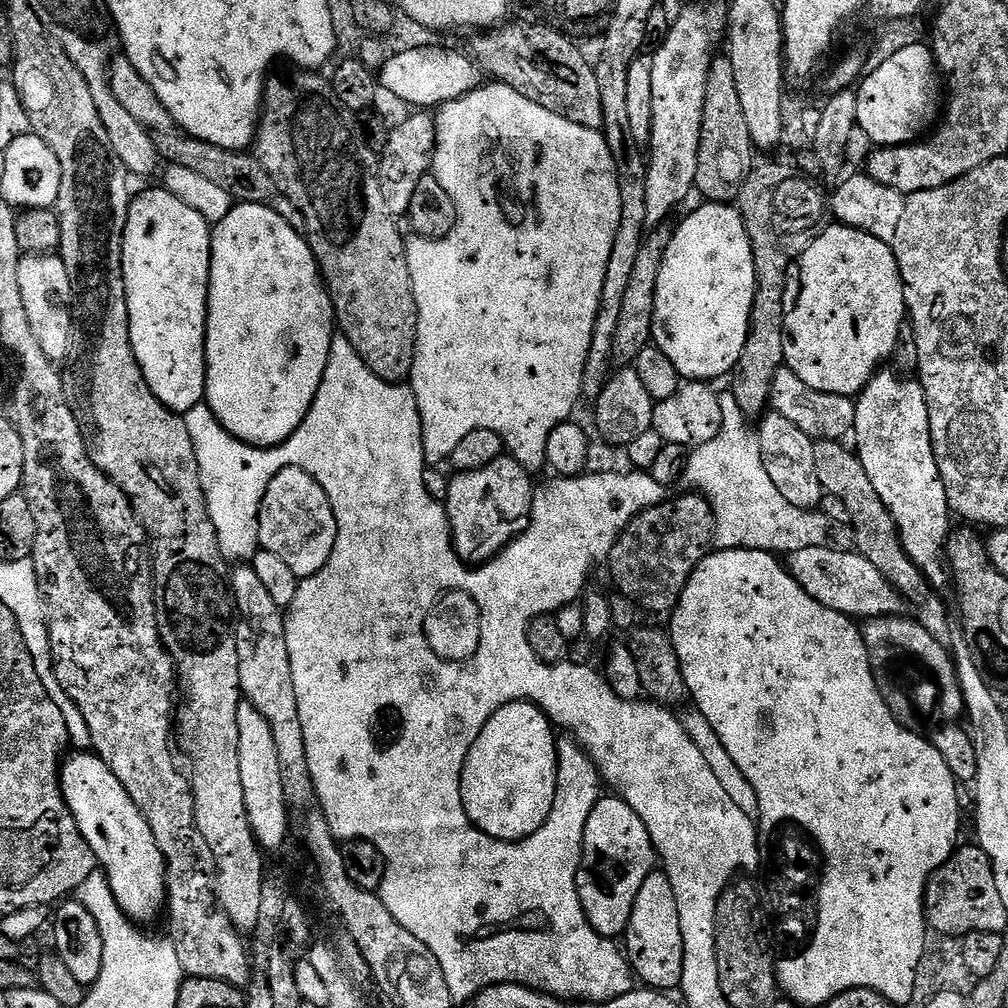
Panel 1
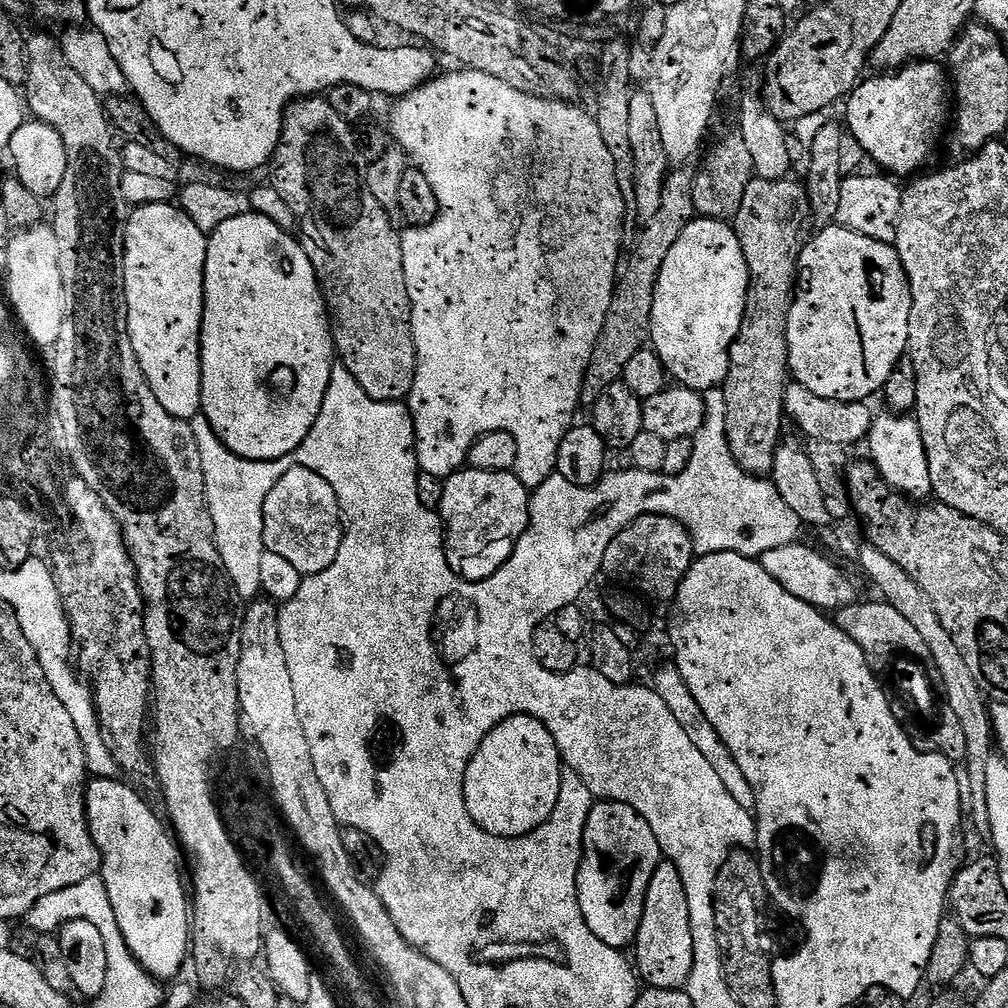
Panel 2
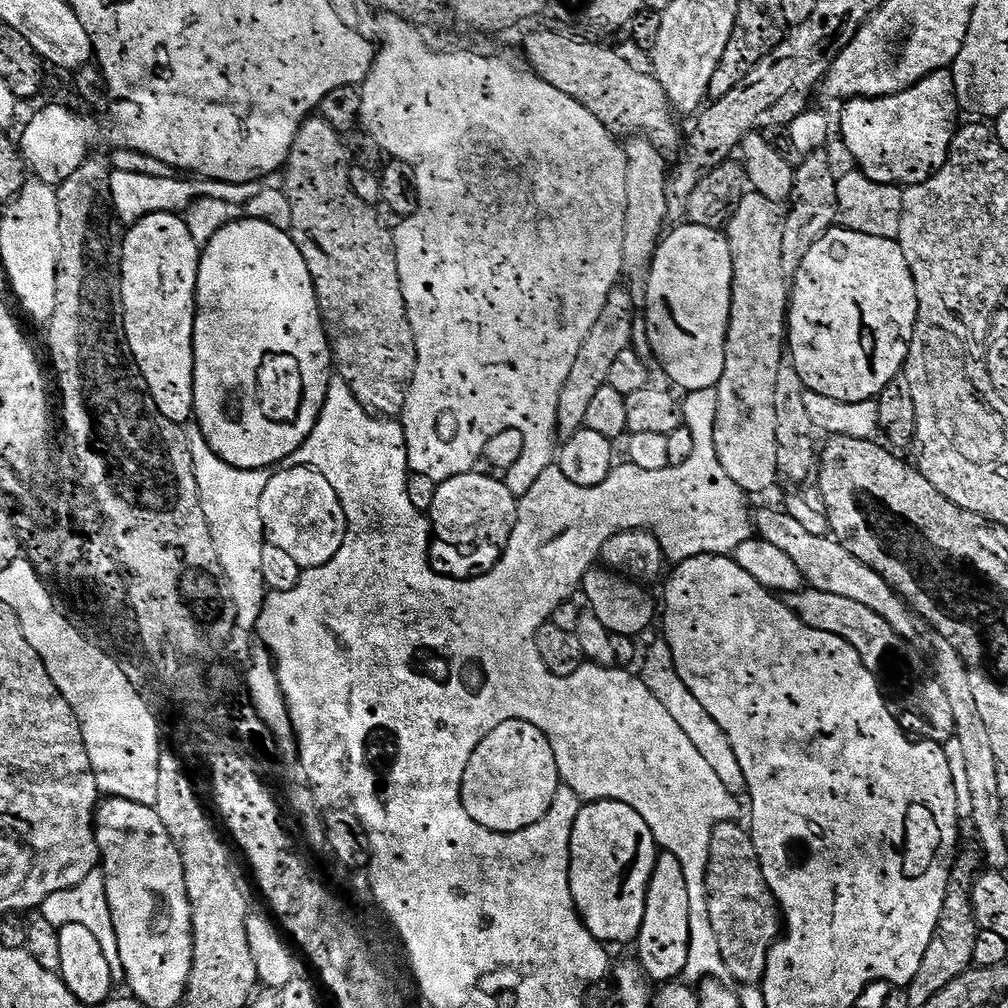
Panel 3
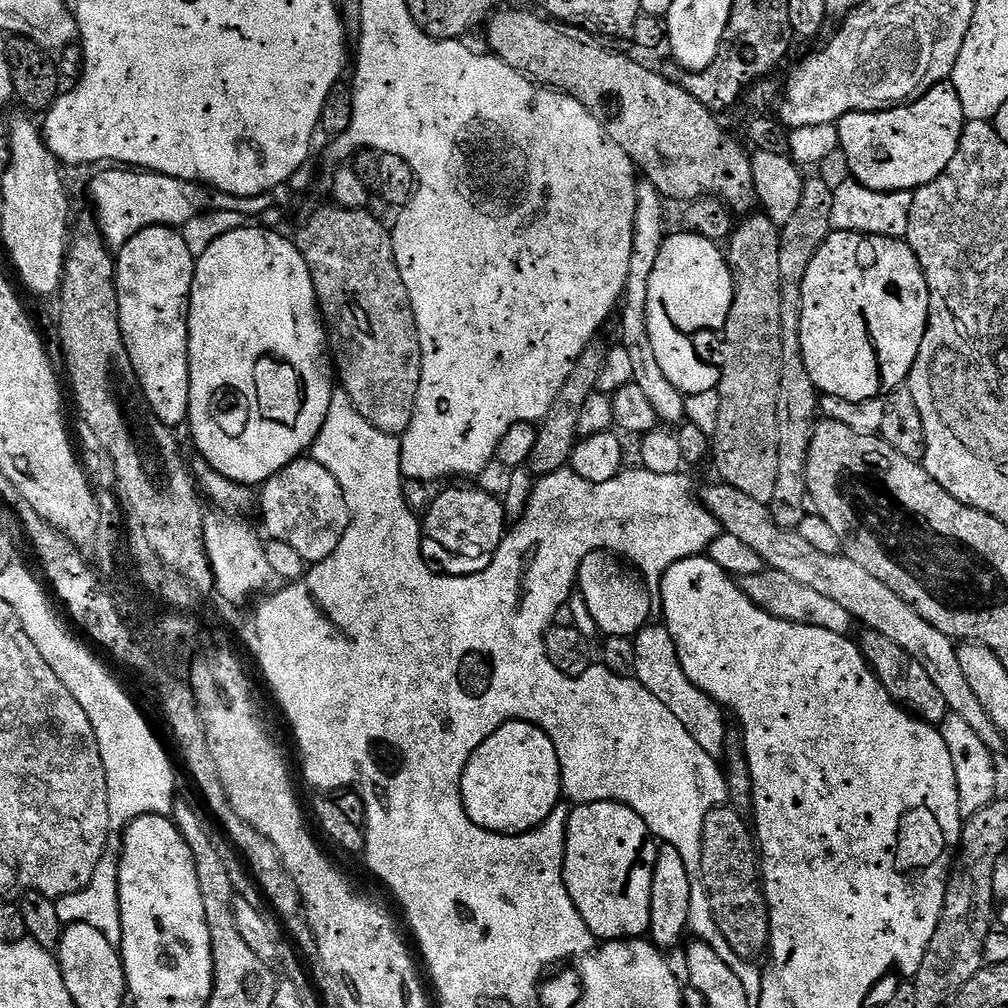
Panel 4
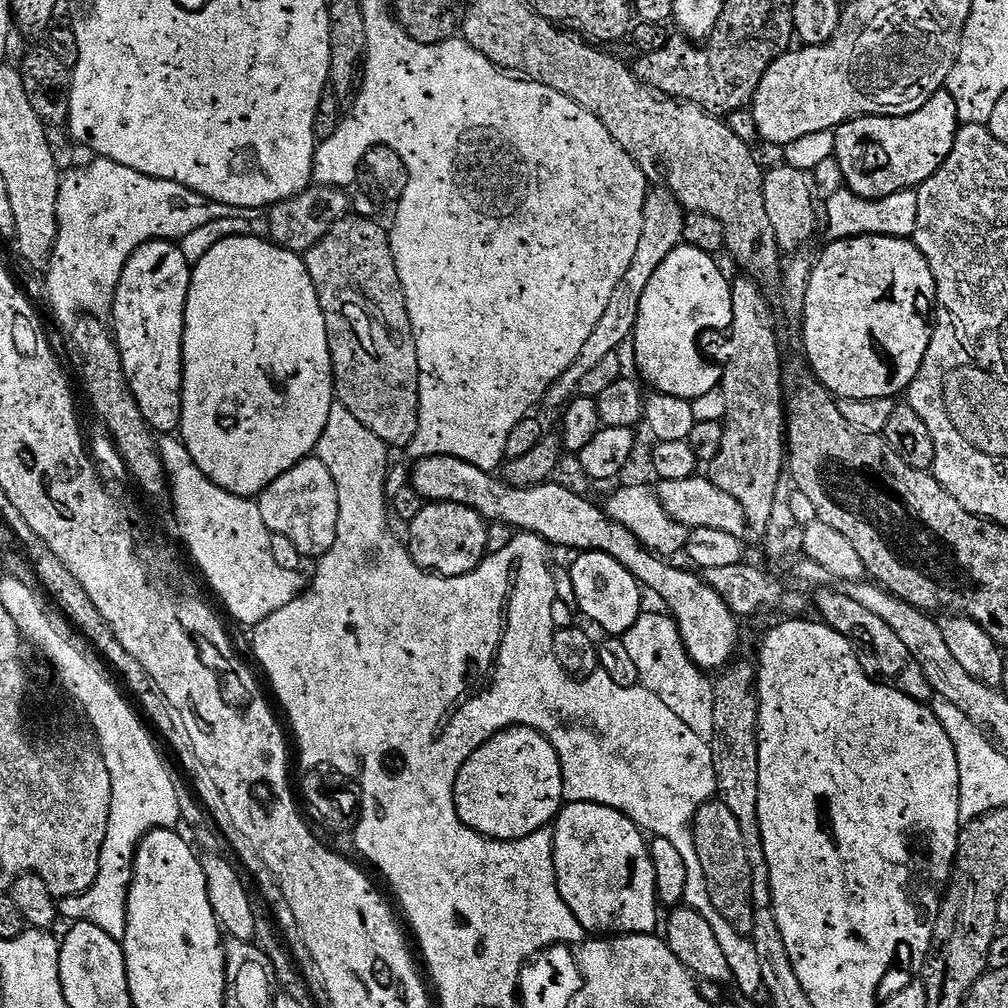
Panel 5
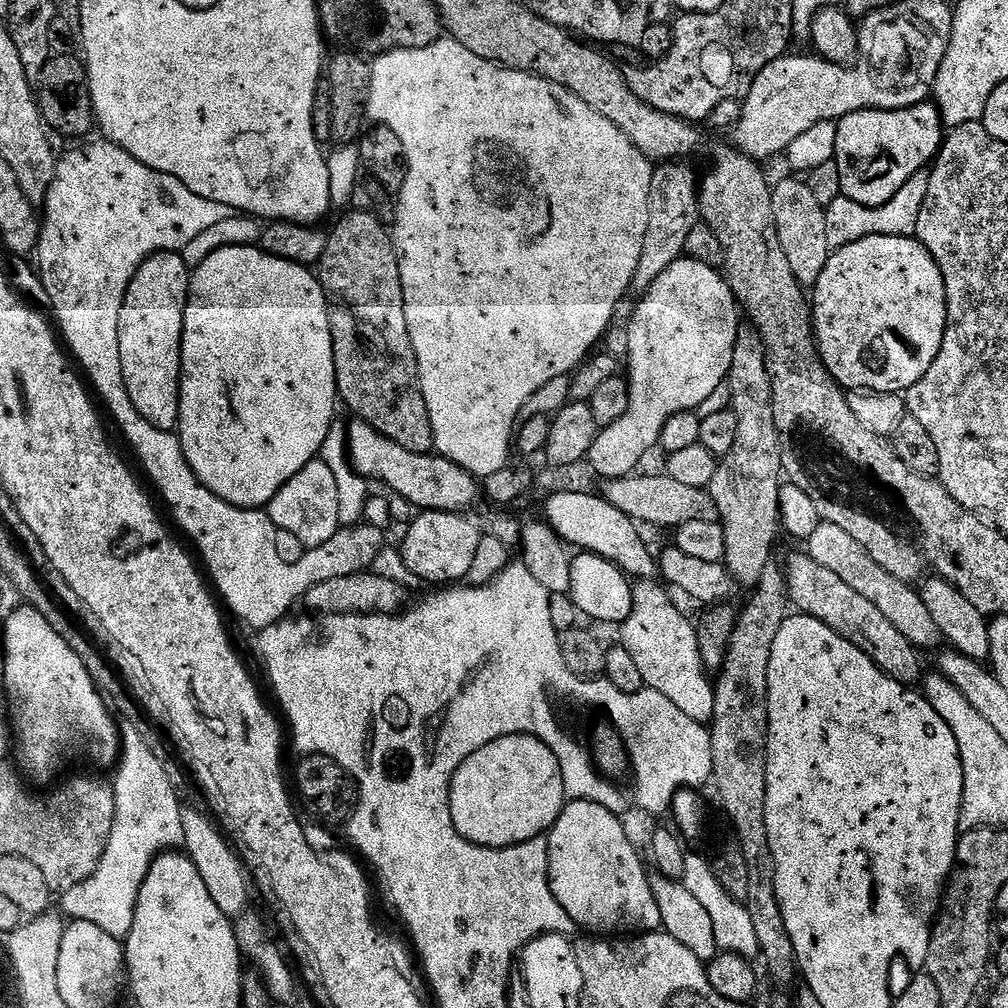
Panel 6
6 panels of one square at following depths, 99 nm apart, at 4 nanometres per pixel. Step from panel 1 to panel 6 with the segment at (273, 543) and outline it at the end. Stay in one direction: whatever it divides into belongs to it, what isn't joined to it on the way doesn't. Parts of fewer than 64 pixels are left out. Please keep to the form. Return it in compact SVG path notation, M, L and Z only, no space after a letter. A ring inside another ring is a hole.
M319 458L302 466L302 470L298 470L298 474L294 474L294 478L290 478L290 482L286 482L286 486L278 490L278 494L274 494L266 511L277 529L294 534L294 538L298 538L305 549L317 548L330 542L330 538L334 538L334 534L342 528L340 484L334 482L334 470Z

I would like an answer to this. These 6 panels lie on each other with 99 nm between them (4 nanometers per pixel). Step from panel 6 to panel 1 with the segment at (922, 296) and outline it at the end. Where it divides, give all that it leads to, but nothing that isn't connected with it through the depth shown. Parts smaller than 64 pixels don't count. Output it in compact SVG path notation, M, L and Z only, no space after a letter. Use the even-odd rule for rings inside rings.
M839 222L833 223L833 228L828 228L808 249L804 252L804 257L800 260L800 293L796 296L796 305L791 305L790 311L786 316L786 339L784 341L784 364L790 370L794 370L794 374L798 374L798 378L802 378L802 382L806 382L806 386L810 386L814 390L822 390L826 394L838 394L839 396L857 397L861 390L872 381L872 377L876 375L880 364L889 359L894 350L894 346L898 342L898 334L900 328L906 323L906 309L904 306L904 284L900 281L900 271L898 270L898 262L896 256L892 252L891 243L887 240L879 240L870 234L866 234L857 228L847 228L846 225Z

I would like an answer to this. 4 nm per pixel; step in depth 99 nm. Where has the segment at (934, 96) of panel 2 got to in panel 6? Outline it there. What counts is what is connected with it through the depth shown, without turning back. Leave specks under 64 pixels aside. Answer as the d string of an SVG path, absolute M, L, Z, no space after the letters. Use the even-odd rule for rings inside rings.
M932 102L897 112L867 108L843 116L836 124L835 158L843 195L858 202L861 209L877 208L890 202L911 176L925 171L935 161L945 135L944 119Z

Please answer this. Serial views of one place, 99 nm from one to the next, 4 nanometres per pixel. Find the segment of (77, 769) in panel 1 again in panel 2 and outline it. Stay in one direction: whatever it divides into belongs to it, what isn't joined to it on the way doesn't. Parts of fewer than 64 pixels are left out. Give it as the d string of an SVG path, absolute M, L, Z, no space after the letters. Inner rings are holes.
M96 778L87 785L84 797L84 806L88 810L88 828L92 832L92 841L98 849L99 859L102 861L102 875L106 894L110 894L110 906L114 906L114 918L118 922L118 930L122 930L122 938L126 938L126 946L130 946L132 956L151 975L160 982L171 982L180 973L180 967L190 956L190 900L186 895L186 884L180 881L180 868L176 865L177 845L170 835L169 829L160 825L160 820L156 817L156 812L131 788L128 784L123 784L120 778Z

